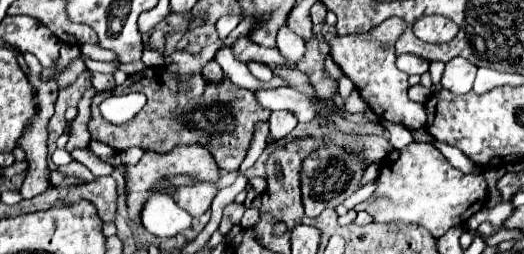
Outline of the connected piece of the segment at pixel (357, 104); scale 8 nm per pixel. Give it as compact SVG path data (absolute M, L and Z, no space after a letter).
M356 91L344 101L344 105L346 105L344 109L346 109L348 113L358 113L358 111L364 111L364 109L366 109L366 103L362 101L362 97L360 97Z

